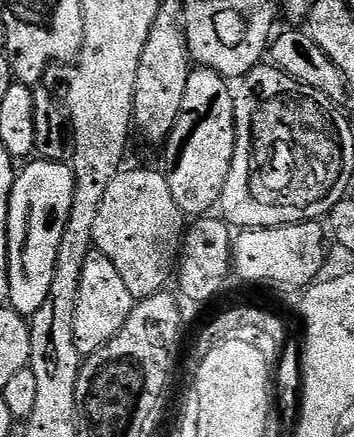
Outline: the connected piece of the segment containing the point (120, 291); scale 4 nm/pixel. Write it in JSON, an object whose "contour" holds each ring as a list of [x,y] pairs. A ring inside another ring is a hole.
{"contour":[[[98,254],[87,257],[79,289],[77,310],[73,318],[73,338],[80,357],[86,358],[104,348],[123,329],[137,301],[133,294],[129,294],[121,274],[117,274],[117,266],[113,266],[109,258]]]}

